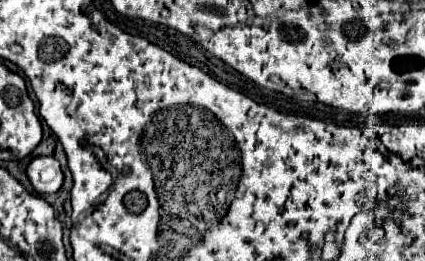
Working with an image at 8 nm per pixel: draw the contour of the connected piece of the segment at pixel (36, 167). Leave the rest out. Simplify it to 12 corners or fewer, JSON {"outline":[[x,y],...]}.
{"outline":[[34,158],[26,174],[38,194],[54,194],[64,182],[60,162]]}

